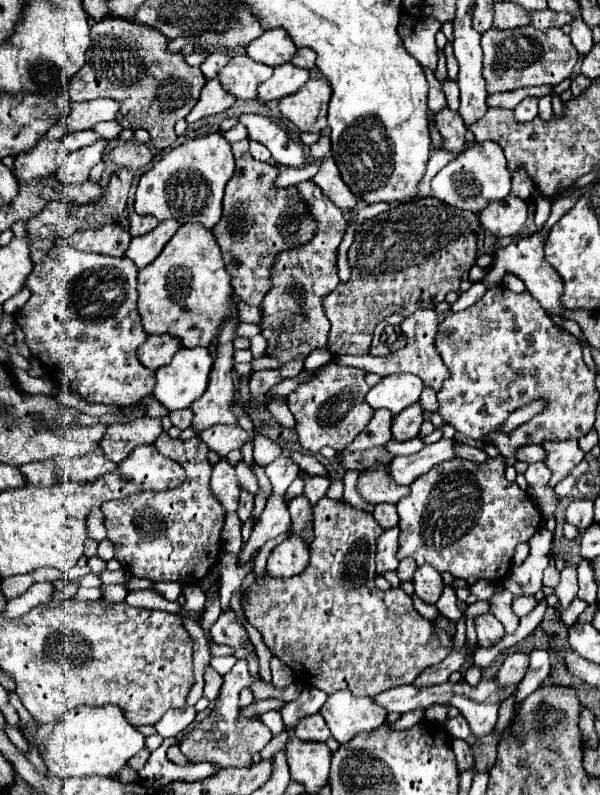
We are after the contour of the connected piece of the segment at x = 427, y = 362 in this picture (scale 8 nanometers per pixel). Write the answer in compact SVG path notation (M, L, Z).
M422 309L416 311L414 315L406 317L400 325L404 337L406 337L406 345L394 353L384 355L382 357L372 356L370 354L362 356L354 355L333 355L331 362L340 365L347 365L360 368L366 372L378 373L382 377L392 375L392 373L414 373L418 375L426 385L438 389L442 385L442 379L446 379L446 365L442 363L442 359L438 357L436 349L434 349L434 337L438 333L438 315L436 311L430 309Z

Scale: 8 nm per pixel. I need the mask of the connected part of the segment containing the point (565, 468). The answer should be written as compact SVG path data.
M568 439L562 443L544 443L548 457L546 465L552 469L552 479L550 486L555 487L564 477L570 475L570 471L584 459L584 451L580 449L576 439Z

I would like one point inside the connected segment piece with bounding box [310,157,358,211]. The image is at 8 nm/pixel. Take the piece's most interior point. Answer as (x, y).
(328, 179)

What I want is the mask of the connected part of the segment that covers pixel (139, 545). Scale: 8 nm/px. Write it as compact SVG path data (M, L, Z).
M162 433L154 441L154 447L186 469L184 483L170 491L136 495L134 499L118 499L102 505L104 525L108 539L116 547L116 559L136 577L192 585L218 561L220 531L224 525L222 507L210 495L210 463L206 457L210 449L198 437L182 441L168 433Z

